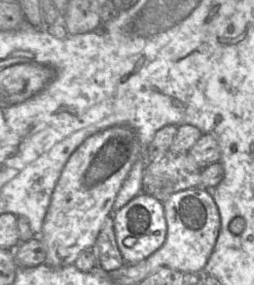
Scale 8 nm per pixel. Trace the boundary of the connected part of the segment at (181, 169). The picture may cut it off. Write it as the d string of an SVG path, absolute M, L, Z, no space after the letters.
M167 152L163 157L146 165L142 178L142 192L163 202L170 195L191 188L200 188L202 169L187 153Z

